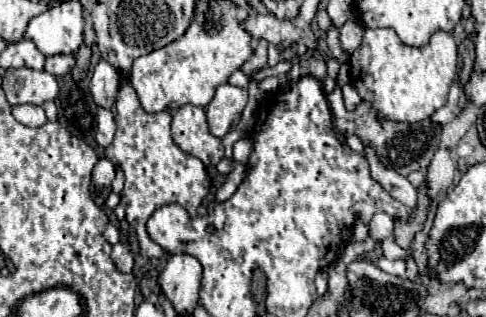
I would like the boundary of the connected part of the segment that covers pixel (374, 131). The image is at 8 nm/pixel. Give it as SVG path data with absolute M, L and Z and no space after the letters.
M337 80L335 82L335 91L327 99L331 103L331 111L333 111L337 129L341 129L347 137L357 135L365 147L375 149L377 159L387 169L393 169L403 177L407 177L411 171L421 171L421 173L427 171L427 167L435 155L435 149L439 147L439 139L441 139L439 125L435 125L431 119L421 121L421 123L413 123L413 125L411 123L395 123L395 121L377 121L377 115L369 103L361 103L355 111L347 111L343 105L341 87Z

